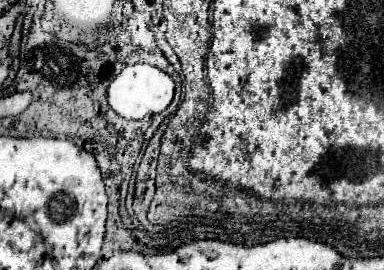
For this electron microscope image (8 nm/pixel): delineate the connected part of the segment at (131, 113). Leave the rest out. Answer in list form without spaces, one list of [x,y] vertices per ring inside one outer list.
[[[136,63],[122,69],[122,73],[108,87],[108,103],[110,107],[124,119],[144,119],[146,115],[162,113],[174,97],[174,79],[148,63]]]

